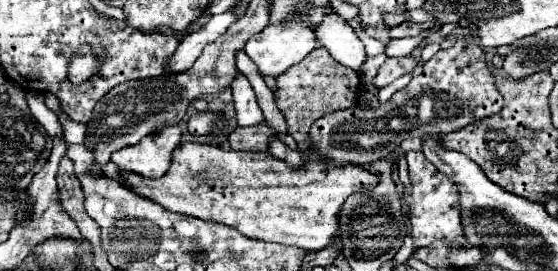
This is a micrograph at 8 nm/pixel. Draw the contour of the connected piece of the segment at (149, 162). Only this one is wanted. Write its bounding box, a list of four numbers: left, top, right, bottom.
[112,125,182,179]

